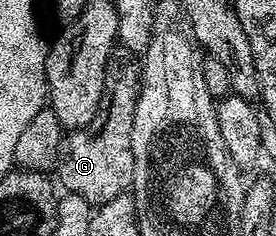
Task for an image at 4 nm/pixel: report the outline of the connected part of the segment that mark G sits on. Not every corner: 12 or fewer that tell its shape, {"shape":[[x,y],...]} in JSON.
{"shape":[[113,52],[86,127],[65,132],[59,184],[93,207],[129,192],[141,66]]}

